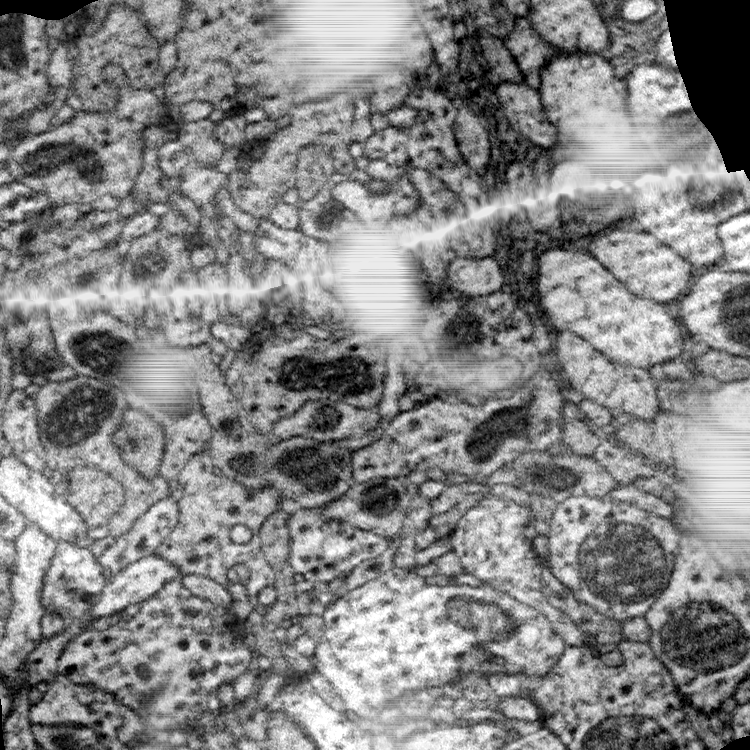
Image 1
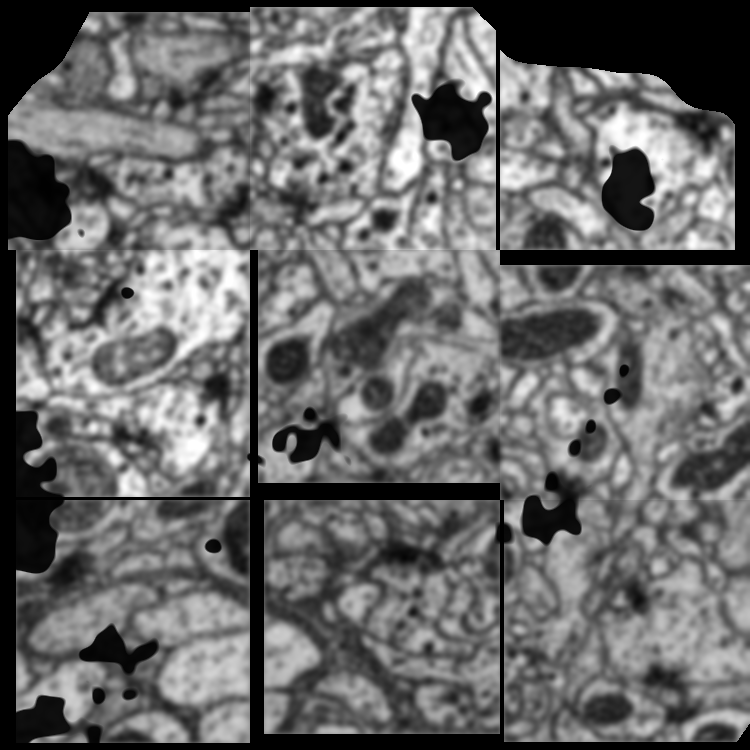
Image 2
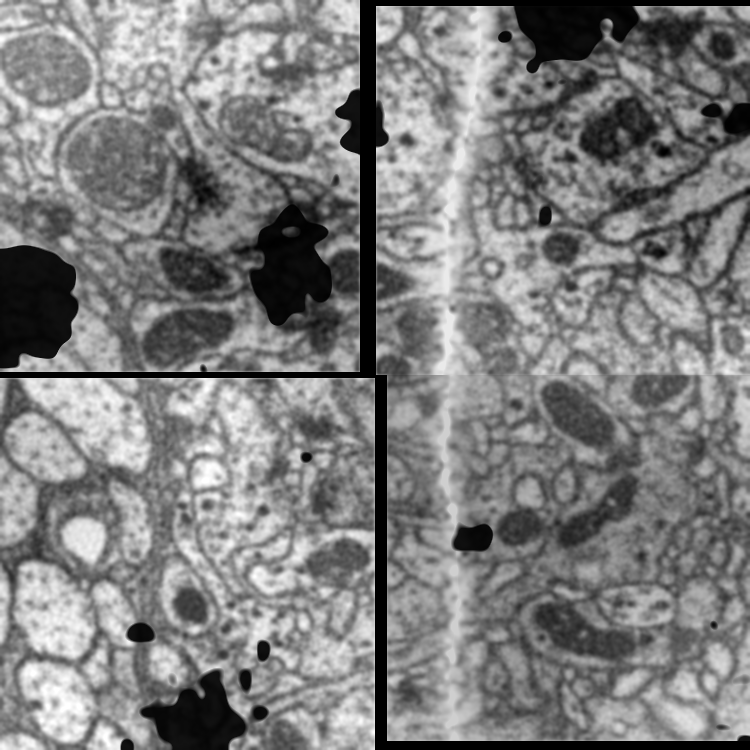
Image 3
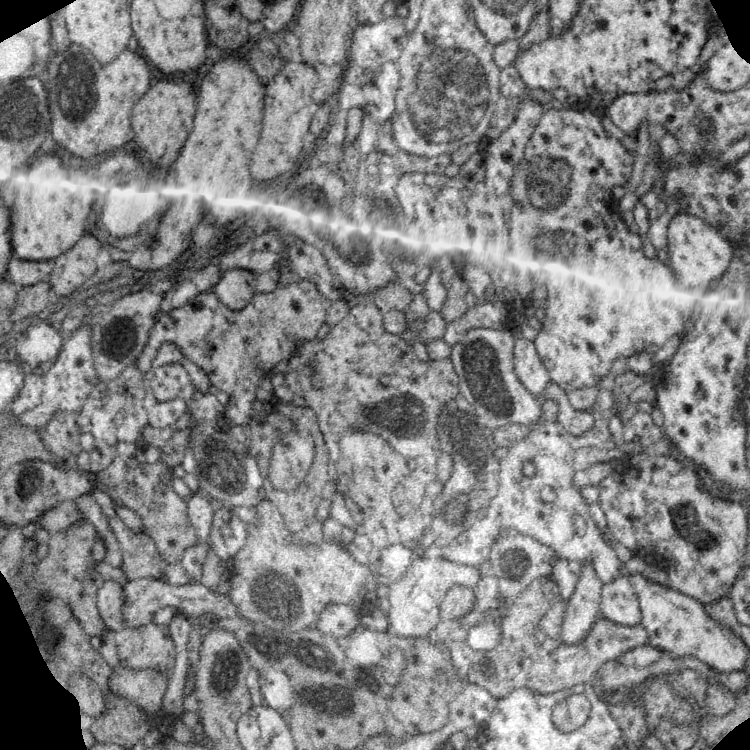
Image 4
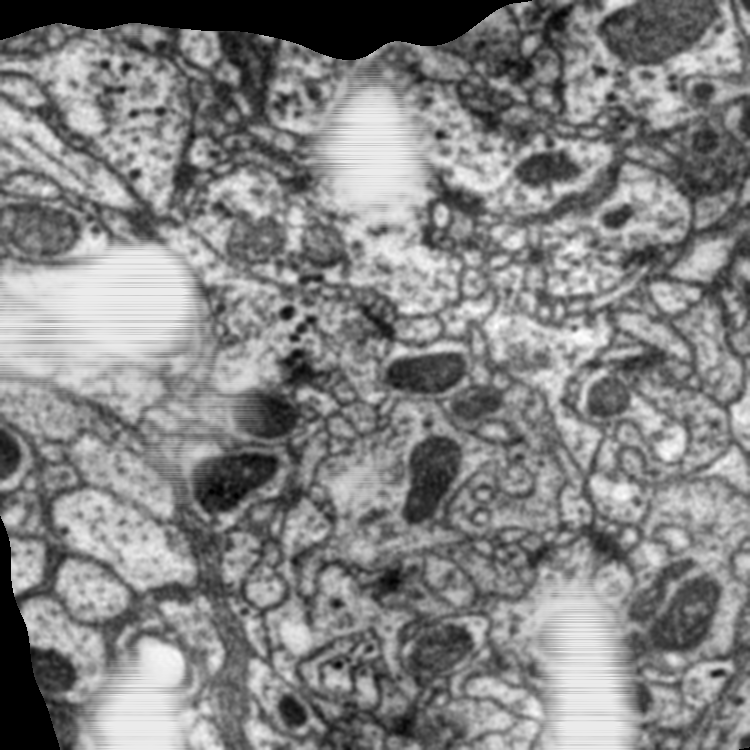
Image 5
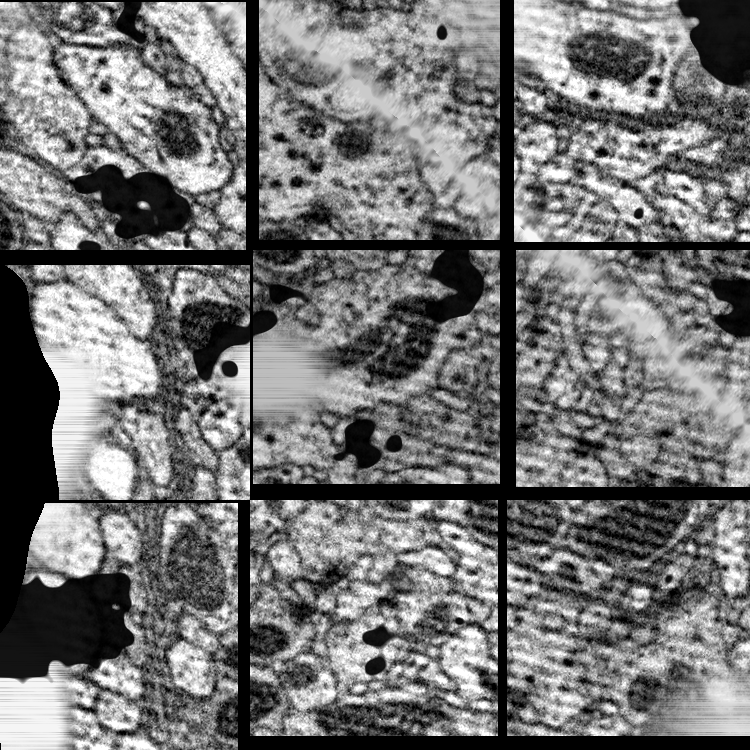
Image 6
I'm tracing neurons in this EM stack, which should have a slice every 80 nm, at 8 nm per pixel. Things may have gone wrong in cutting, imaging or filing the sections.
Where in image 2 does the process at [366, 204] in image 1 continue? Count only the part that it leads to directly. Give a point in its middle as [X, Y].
[453, 623]

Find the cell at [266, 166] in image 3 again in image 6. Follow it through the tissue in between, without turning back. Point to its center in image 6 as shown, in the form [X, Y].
[396, 66]

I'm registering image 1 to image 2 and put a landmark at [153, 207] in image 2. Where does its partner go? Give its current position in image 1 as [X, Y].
[355, 726]

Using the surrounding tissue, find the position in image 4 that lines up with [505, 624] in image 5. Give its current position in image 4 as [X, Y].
[265, 524]

